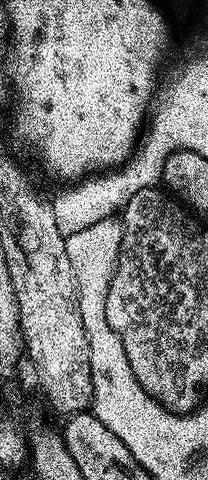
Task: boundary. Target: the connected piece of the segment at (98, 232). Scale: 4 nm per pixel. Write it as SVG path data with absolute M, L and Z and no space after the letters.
M110 216L101 222L93 222L93 226L76 228L66 237L67 253L75 267L75 281L79 284L79 305L83 311L85 330L89 334L109 324L107 291L110 290L111 279L119 268L119 255L123 252L123 232L125 236L124 221Z

